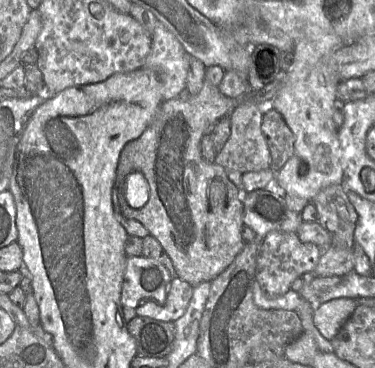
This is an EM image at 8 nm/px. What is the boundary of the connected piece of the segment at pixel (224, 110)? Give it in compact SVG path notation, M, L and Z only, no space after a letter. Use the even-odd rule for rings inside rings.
M281 69L274 80L262 90L252 92L243 98L230 98L223 95L217 87L204 80L201 91L187 98L171 98L163 101L154 120L135 140L127 143L122 149L116 169L115 186L119 188L119 205L121 213L130 219L143 224L166 251L176 270L176 276L188 282L192 287L212 281L222 273L243 250L242 239L243 202L242 191L229 180L227 171L215 162L203 159L200 142L204 135L223 118L229 117L243 100L253 100L260 106L268 107L273 97L283 85L287 71ZM132 172L141 172L149 185L149 200L144 207L132 208L125 197L126 181Z

